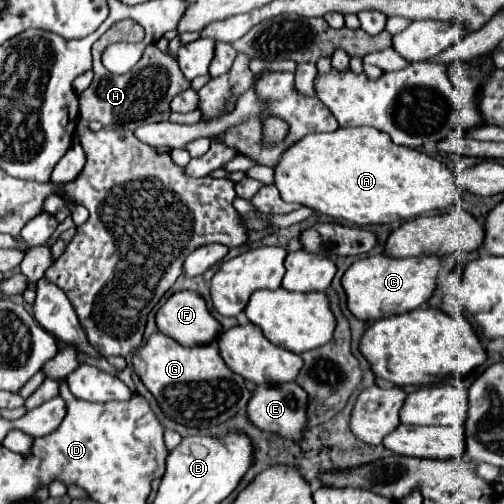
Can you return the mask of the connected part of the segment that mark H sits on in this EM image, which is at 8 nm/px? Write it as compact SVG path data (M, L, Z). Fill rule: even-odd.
M131 19L115 23L95 45L93 45L93 81L79 95L79 117L83 121L99 121L101 125L123 125L131 121L141 121L155 113L167 113L169 103L177 93L183 93L191 87L191 81L185 81L177 59L159 51L153 43L145 47L141 61L125 75L109 73L101 63L101 53L107 45L115 41L143 41L145 31Z

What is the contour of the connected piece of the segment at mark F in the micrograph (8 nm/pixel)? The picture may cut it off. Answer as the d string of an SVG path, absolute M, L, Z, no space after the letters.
M177 291L157 311L157 329L179 345L193 347L215 341L219 321L209 313L201 295Z

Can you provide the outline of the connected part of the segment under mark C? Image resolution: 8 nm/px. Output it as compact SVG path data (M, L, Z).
M379 253L379 255L359 259L345 271L341 279L341 285L347 295L347 307L357 319L367 321L367 323L385 319L389 315L413 311L431 297L435 289L435 279L441 267L443 263L435 255L393 259L393 257Z

